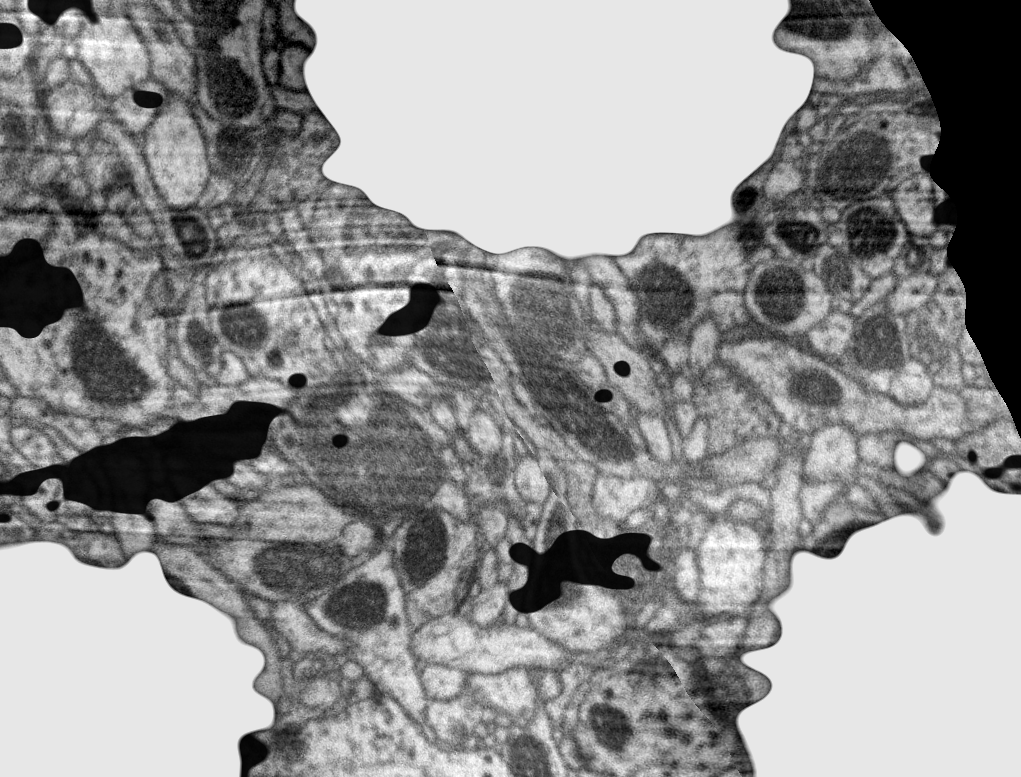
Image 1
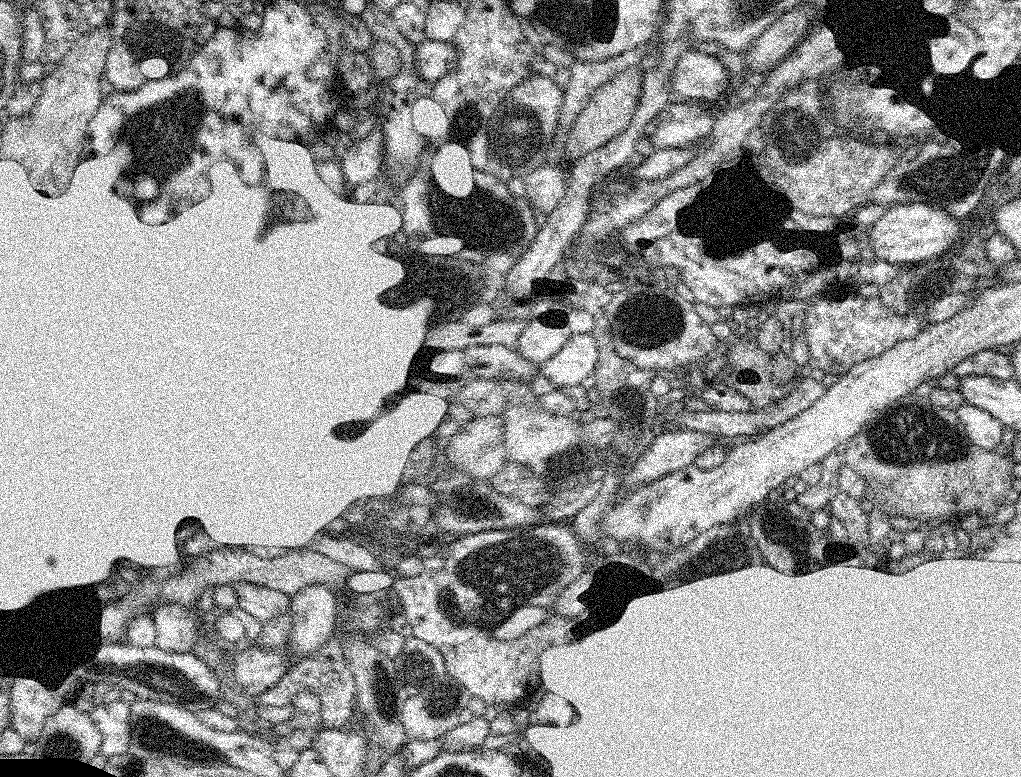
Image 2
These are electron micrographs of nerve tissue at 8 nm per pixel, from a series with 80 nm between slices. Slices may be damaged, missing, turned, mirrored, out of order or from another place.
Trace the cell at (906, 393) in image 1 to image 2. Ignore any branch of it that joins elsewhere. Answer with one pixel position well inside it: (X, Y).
(311, 775)

